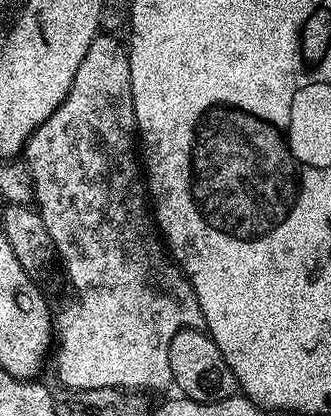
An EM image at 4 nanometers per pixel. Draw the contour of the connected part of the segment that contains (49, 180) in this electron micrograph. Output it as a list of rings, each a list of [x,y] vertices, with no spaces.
[[[97,34],[96,39],[86,49],[86,57],[82,57],[82,65],[78,65],[78,73],[74,73],[74,85],[68,96],[50,113],[50,117],[35,133],[29,137],[22,152],[28,171],[32,174],[32,193],[34,206],[40,212],[42,221],[46,221],[46,233],[50,233],[59,262],[64,262],[64,271],[72,282],[72,291],[76,294],[76,307],[80,311],[56,311],[54,315],[54,359],[56,355],[56,375],[65,384],[65,388],[74,391],[86,389],[106,389],[118,387],[129,393],[149,393],[148,391],[164,391],[173,386],[170,373],[170,341],[174,341],[174,333],[185,331],[188,327],[197,329],[204,327],[202,305],[198,305],[198,297],[185,277],[183,271],[176,266],[158,234],[149,200],[146,198],[146,183],[142,178],[142,167],[138,162],[138,132],[136,114],[134,113],[134,97],[132,96],[132,78],[130,77],[129,48],[124,47],[112,35]]]

